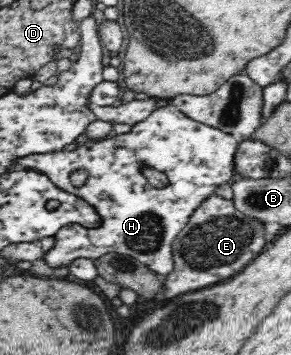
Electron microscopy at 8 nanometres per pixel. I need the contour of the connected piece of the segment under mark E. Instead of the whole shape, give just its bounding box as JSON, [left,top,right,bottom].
[164,195,268,298]

